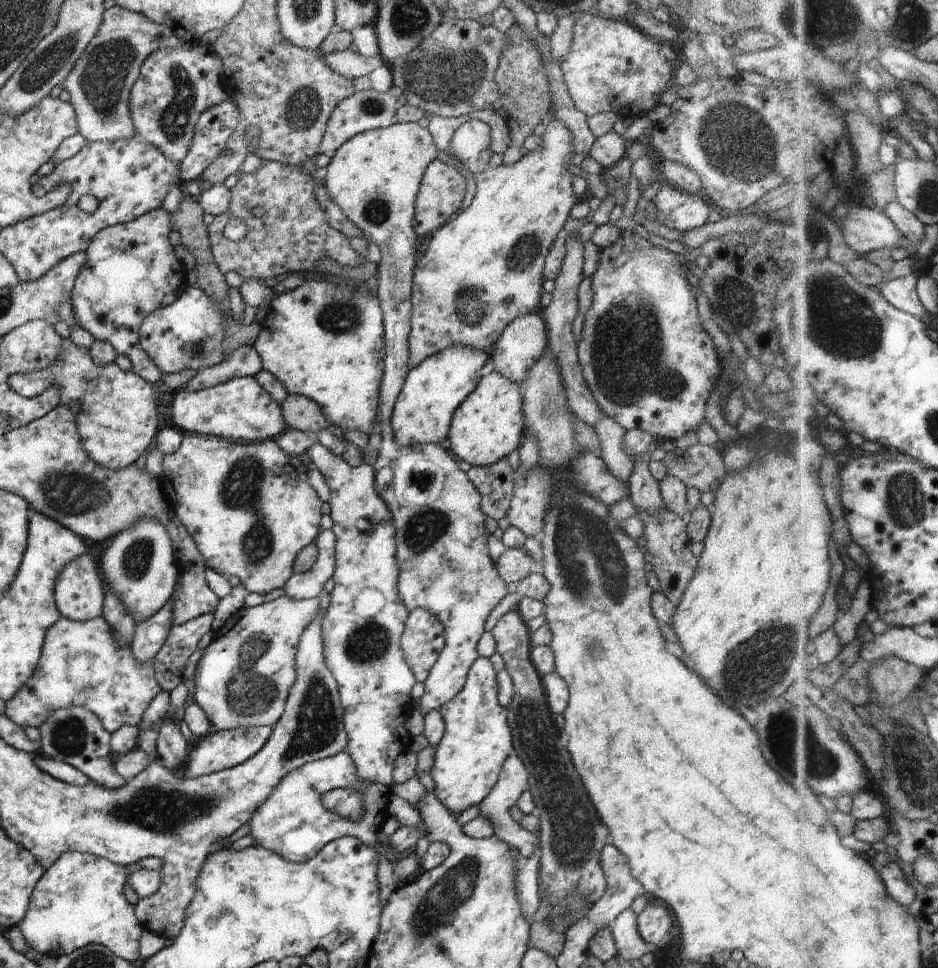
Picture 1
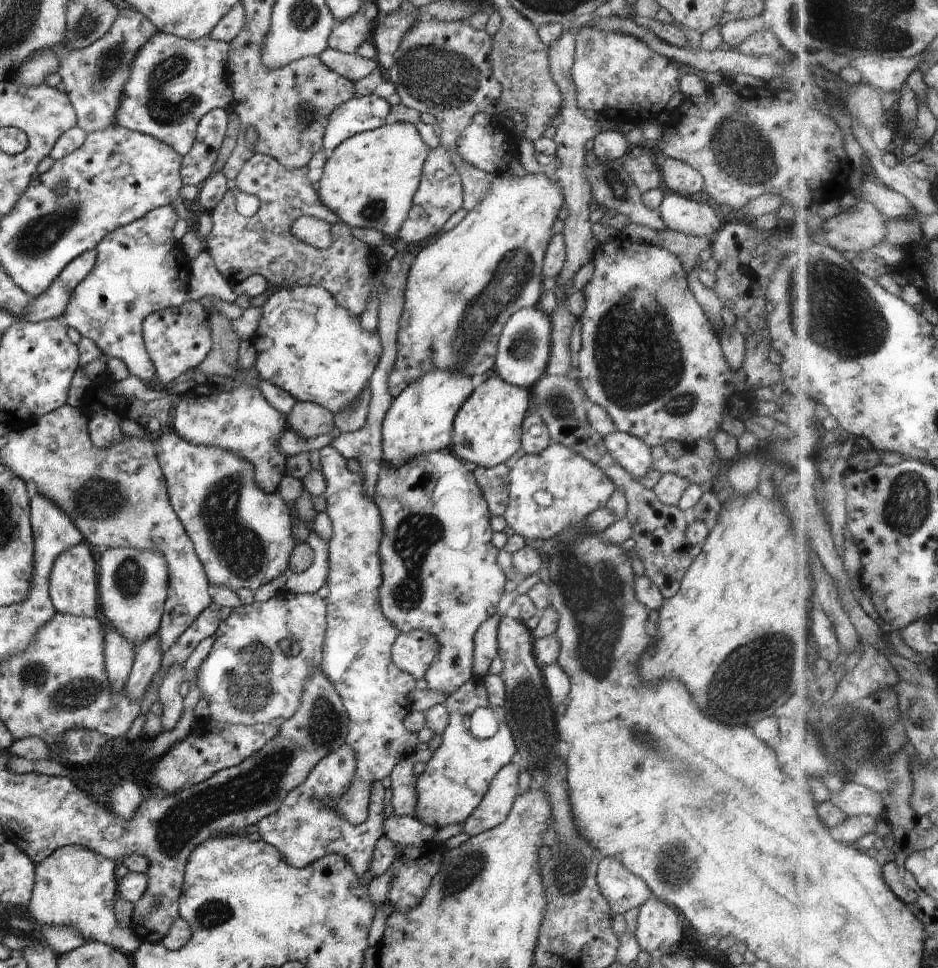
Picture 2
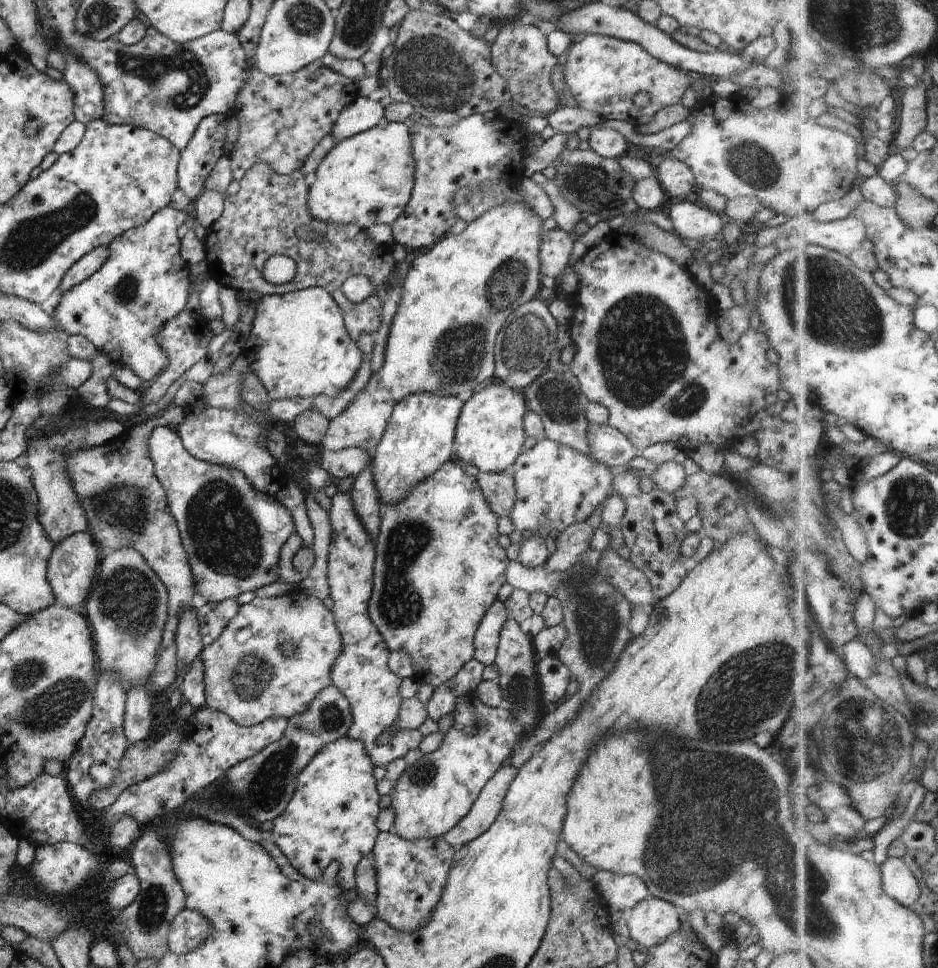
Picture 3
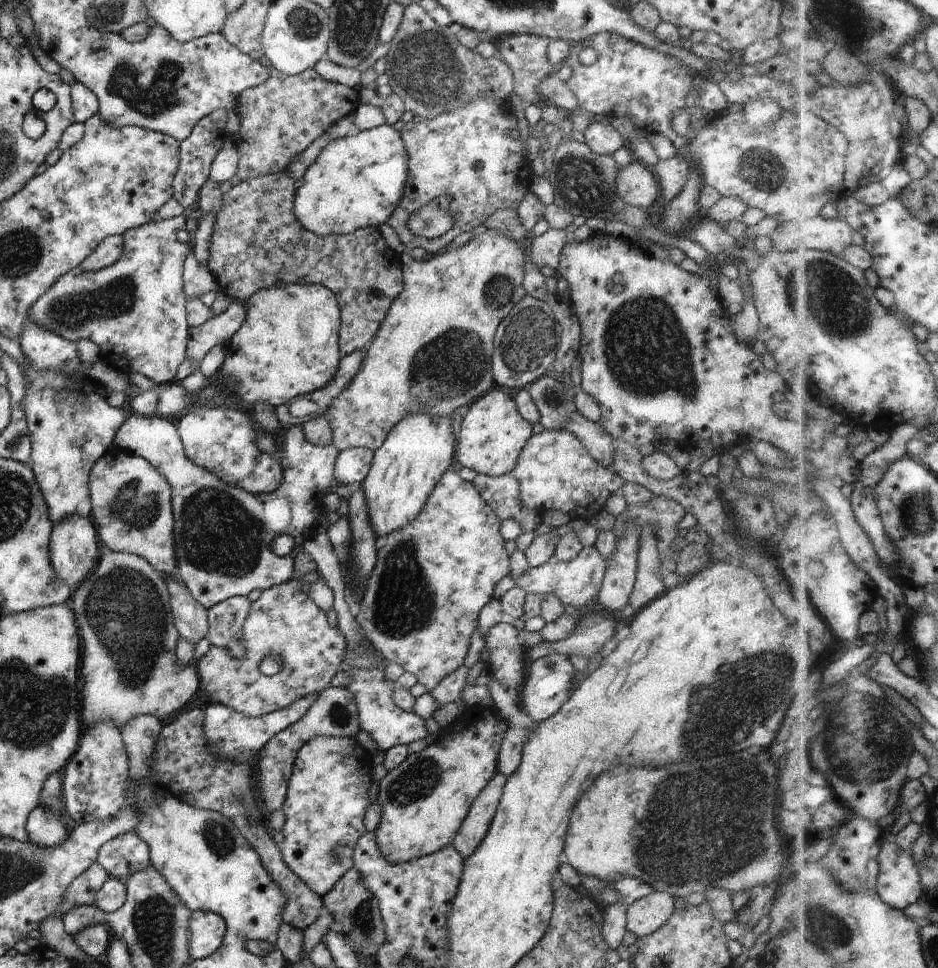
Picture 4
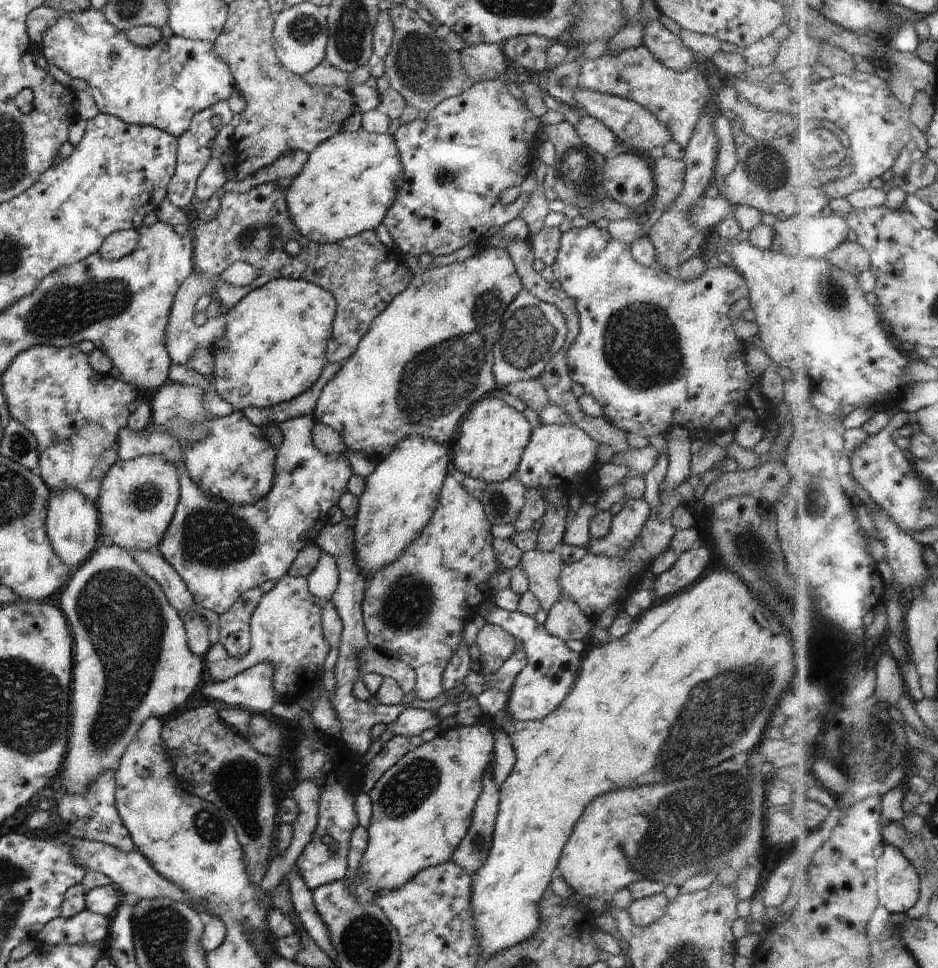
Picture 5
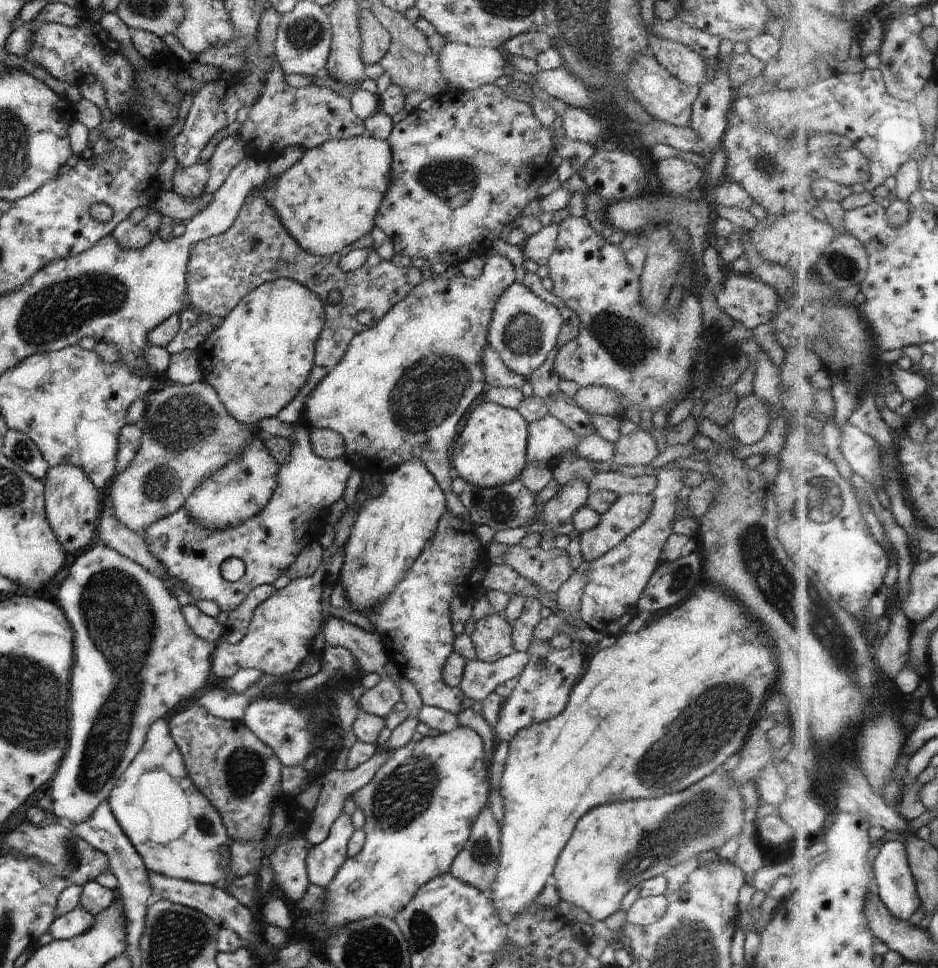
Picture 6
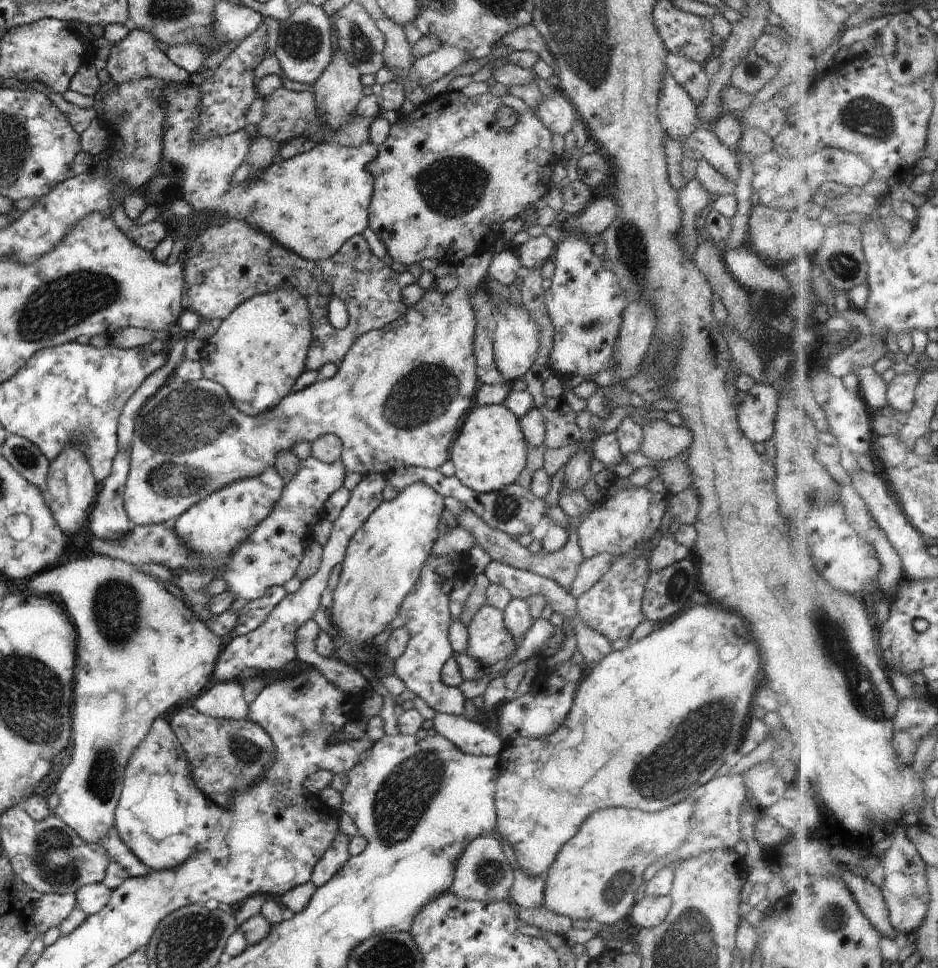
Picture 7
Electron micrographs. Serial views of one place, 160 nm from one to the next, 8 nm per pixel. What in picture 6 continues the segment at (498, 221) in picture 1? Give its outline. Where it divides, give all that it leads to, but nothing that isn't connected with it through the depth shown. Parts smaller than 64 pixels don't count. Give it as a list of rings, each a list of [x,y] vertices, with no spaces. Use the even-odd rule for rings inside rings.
[[[490,252],[479,278],[465,277],[460,272],[454,279],[433,275],[415,286],[380,322],[354,335],[346,354],[336,368],[314,388],[304,401],[301,420],[312,429],[330,429],[343,436],[345,456],[363,473],[390,472],[401,463],[421,460],[434,475],[446,495],[446,510],[468,520],[470,512],[451,489],[452,444],[458,436],[458,422],[470,404],[485,391],[482,351],[487,342],[493,308],[502,294],[515,281],[514,265],[504,256]]]

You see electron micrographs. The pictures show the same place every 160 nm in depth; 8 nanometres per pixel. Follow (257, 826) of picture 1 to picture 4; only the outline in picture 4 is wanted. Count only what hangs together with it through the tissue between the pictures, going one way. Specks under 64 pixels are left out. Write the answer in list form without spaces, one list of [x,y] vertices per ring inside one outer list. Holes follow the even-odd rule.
[[[312,737],[298,750],[289,780],[282,810],[286,824],[282,831],[282,856],[290,870],[320,897],[329,892],[353,868],[353,852],[357,840],[366,832],[362,820],[368,801],[368,788],[372,784],[371,759],[368,751],[356,738]]]

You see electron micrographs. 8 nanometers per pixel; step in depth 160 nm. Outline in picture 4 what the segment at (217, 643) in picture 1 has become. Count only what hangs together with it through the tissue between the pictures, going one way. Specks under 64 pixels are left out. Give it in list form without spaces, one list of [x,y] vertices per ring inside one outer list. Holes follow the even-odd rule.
[[[298,579],[271,586],[264,589],[262,594],[251,602],[248,618],[242,627],[243,638],[240,644],[245,646],[246,654],[242,658],[234,658],[230,649],[210,647],[209,650],[197,660],[197,675],[201,692],[208,692],[212,702],[229,706],[247,717],[261,717],[271,712],[282,710],[292,702],[306,695],[320,694],[330,686],[330,680],[336,672],[342,669],[345,653],[345,638],[341,631],[332,628],[327,620],[327,615],[320,610],[314,601],[301,590],[304,582]],[[264,657],[278,657],[281,664],[280,670],[267,677],[260,672],[259,666]]]

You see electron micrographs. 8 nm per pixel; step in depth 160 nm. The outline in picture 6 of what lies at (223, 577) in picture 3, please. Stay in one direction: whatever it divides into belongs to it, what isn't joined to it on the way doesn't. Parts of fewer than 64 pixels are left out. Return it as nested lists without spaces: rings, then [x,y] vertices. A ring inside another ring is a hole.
[[[296,422],[293,426],[291,453],[287,461],[279,466],[278,484],[266,508],[256,516],[233,527],[222,530],[212,530],[198,525],[189,518],[183,506],[170,516],[157,520],[145,530],[144,542],[148,550],[166,567],[167,574],[179,581],[184,581],[190,587],[194,600],[214,600],[220,606],[221,612],[230,612],[244,602],[247,594],[262,585],[272,585],[282,575],[287,574],[287,568],[296,560],[298,553],[312,541],[318,540],[323,532],[330,514],[330,506],[342,498],[349,474],[354,466],[346,456],[337,459],[320,458],[310,444],[310,428],[304,422]],[[236,557],[244,562],[244,575],[235,582],[225,581],[220,573],[220,564],[227,558]]]

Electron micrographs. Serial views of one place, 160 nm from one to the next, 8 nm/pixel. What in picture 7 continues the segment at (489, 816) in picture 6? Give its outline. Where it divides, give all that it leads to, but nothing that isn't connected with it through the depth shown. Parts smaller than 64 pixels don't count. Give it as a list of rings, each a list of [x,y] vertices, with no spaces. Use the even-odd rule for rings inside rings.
[[[498,832],[478,835],[465,849],[454,869],[450,891],[463,901],[496,903],[506,901],[513,885],[515,874],[504,852]]]

